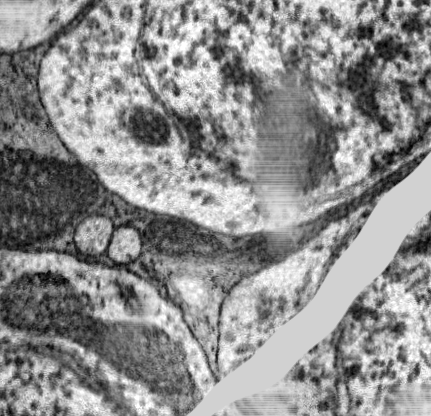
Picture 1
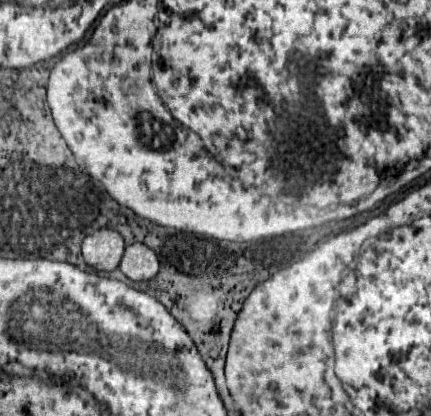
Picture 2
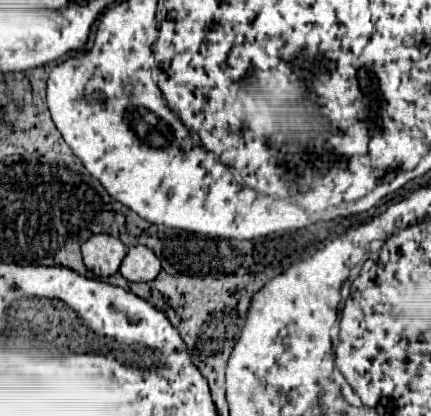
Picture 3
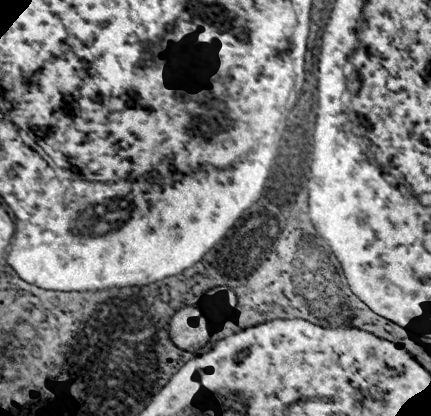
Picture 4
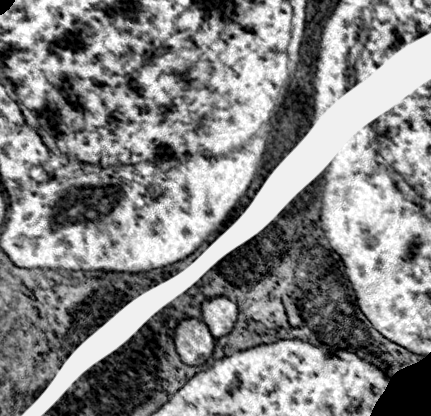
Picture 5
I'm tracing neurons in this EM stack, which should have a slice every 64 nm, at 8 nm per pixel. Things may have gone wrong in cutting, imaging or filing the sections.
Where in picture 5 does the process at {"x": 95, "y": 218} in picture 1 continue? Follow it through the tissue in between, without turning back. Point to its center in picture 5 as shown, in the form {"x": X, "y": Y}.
{"x": 195, "y": 342}

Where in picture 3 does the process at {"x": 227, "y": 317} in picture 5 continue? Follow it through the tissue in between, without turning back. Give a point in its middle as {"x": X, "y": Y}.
{"x": 141, "y": 265}

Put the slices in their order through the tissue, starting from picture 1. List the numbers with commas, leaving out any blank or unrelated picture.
1, 2, 3, 4, 5

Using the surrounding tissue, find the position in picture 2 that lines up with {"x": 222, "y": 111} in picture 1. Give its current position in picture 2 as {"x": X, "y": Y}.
{"x": 228, "y": 118}

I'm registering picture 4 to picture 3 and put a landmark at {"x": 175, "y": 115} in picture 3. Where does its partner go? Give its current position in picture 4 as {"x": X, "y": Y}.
{"x": 116, "y": 186}

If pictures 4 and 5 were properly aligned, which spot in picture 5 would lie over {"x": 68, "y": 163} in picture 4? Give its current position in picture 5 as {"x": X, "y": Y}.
{"x": 67, "y": 149}

